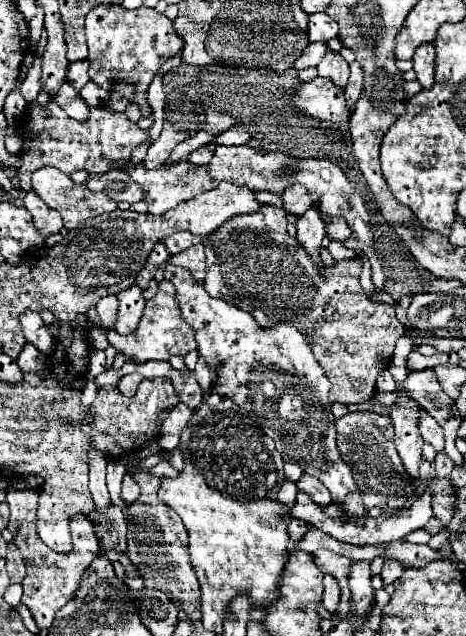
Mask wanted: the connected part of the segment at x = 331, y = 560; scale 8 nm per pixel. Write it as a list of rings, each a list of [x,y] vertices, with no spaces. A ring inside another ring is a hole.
[[[317,550],[313,554],[313,562],[325,572],[325,574],[331,574],[337,578],[339,582],[339,588],[341,588],[341,606],[339,610],[333,614],[337,620],[345,618],[349,614],[349,604],[351,604],[351,592],[349,592],[349,584],[347,584],[347,576],[345,572],[349,570],[349,564],[351,560],[345,558],[345,556],[339,556],[335,552],[329,552],[329,550]]]

